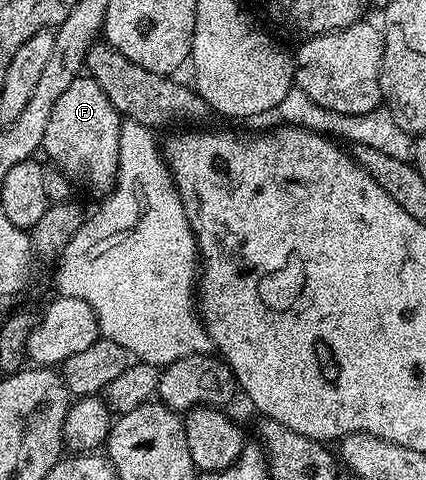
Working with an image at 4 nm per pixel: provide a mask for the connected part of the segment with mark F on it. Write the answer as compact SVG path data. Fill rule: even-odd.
M80 76L61 92L57 104L53 104L53 116L45 127L45 140L42 153L51 157L50 165L67 175L72 183L92 190L98 196L106 196L115 188L119 176L119 157L121 156L121 124L123 118L109 104L109 96L101 92L90 76Z

